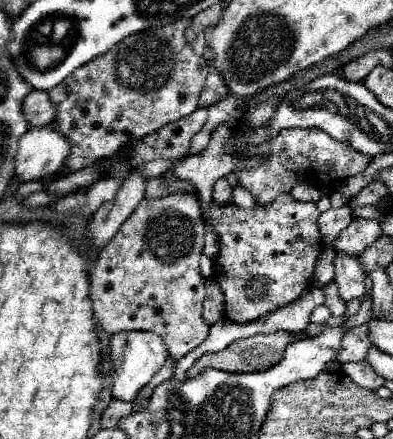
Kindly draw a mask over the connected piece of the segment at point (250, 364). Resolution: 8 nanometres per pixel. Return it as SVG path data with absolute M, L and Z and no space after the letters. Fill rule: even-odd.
M284 331L268 333L268 335L258 333L246 339L238 339L218 353L206 353L200 359L196 359L186 375L194 377L206 367L232 371L232 373L262 371L272 367L282 357L286 345L292 341L294 341L292 333L284 333Z

